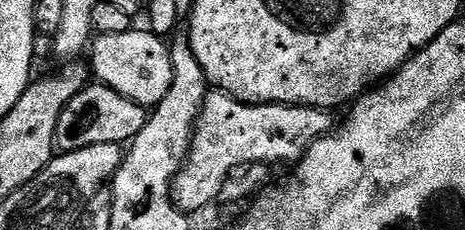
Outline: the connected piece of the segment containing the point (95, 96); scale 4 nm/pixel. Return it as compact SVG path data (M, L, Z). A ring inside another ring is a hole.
M90 83L70 100L68 107L64 107L60 123L54 132L54 143L62 153L80 151L84 147L96 147L104 143L125 146L136 135L140 135L140 131L144 131L147 116L147 106L138 105L132 99L124 99L124 95L112 91L112 87Z

